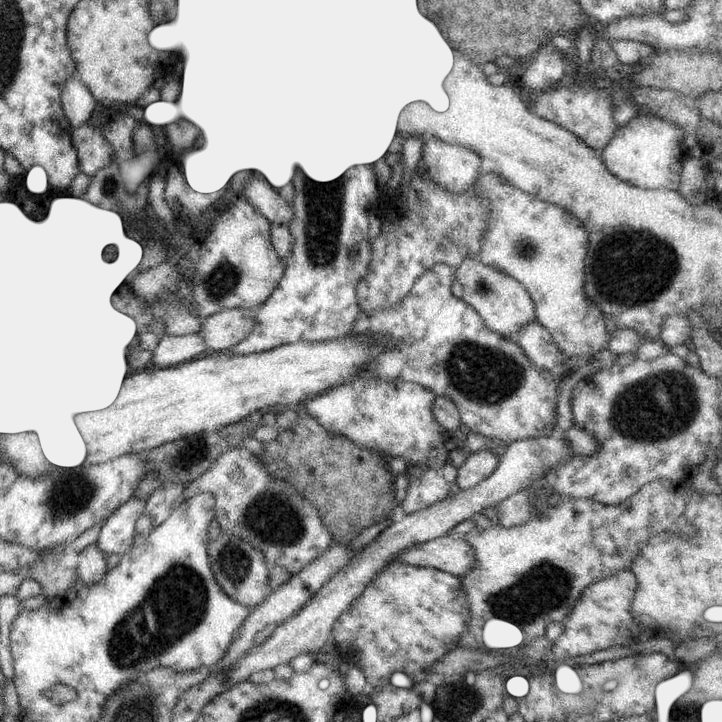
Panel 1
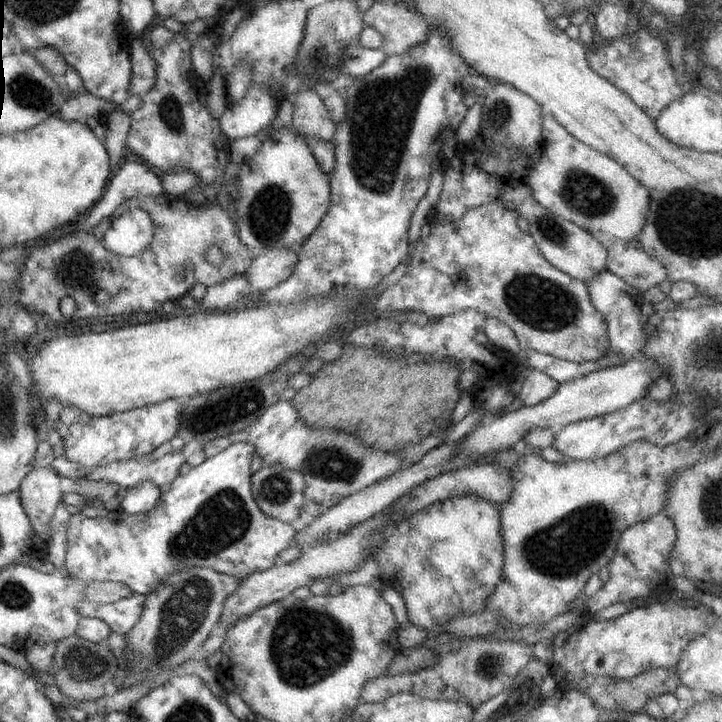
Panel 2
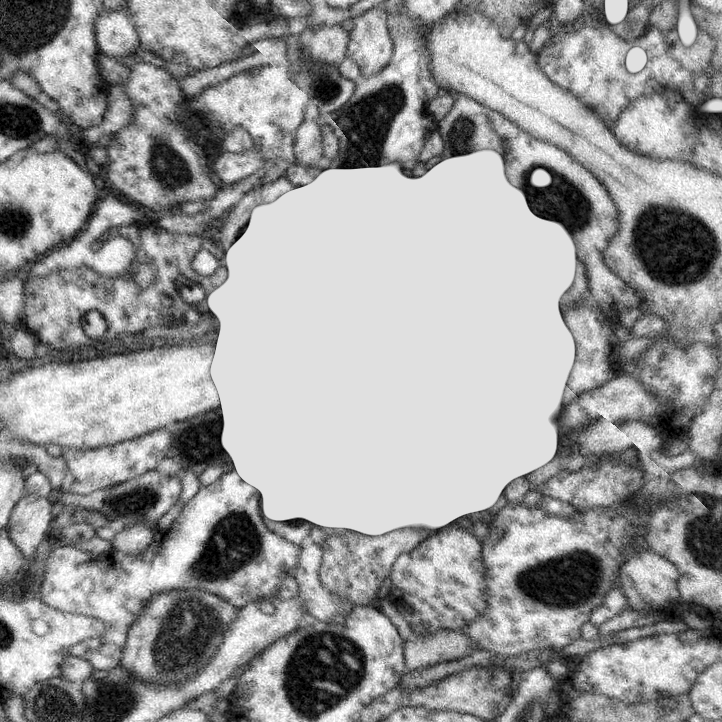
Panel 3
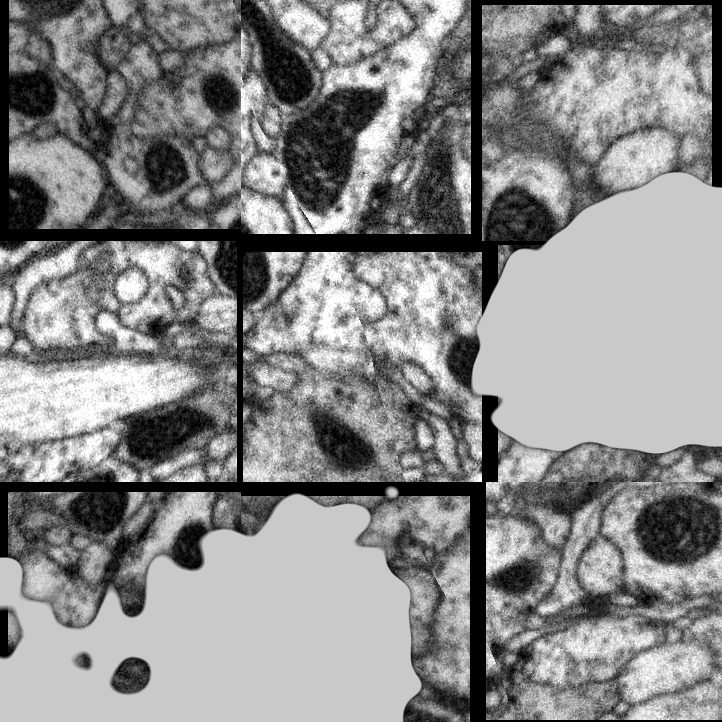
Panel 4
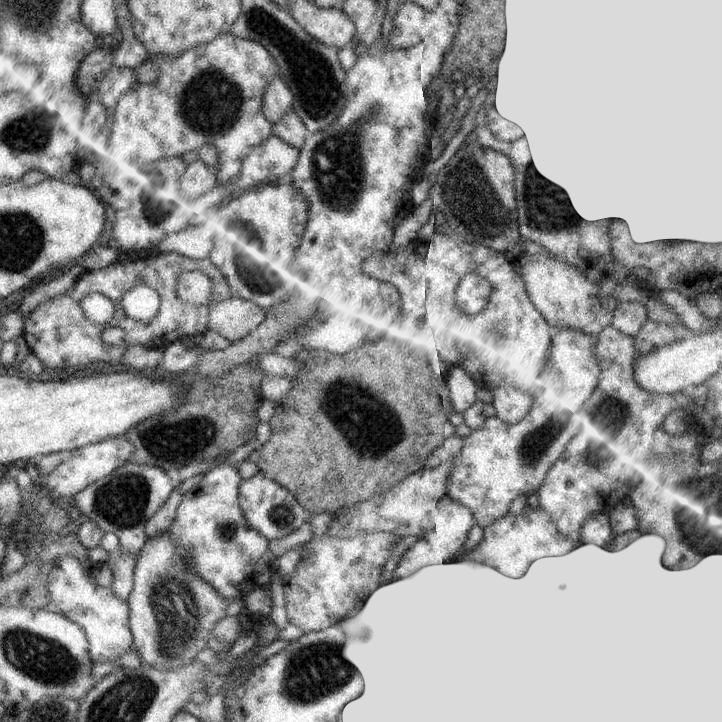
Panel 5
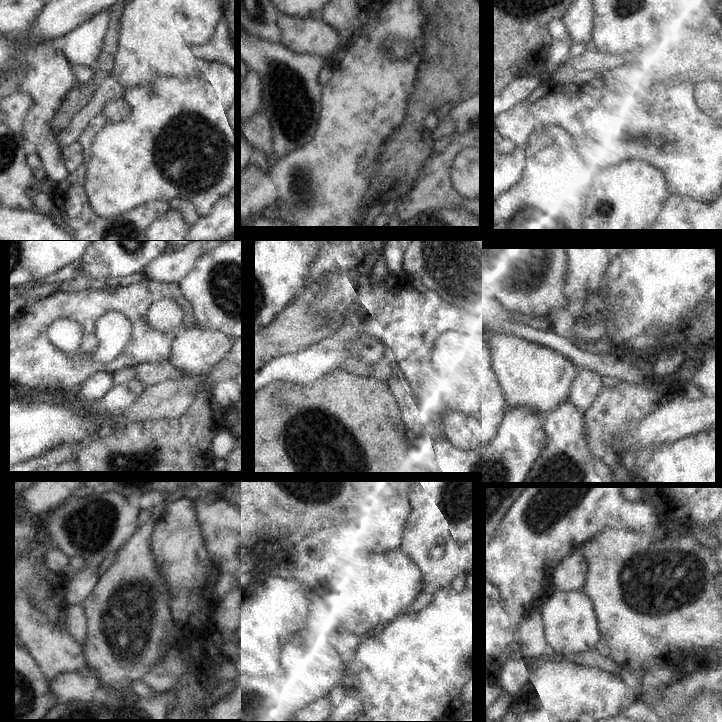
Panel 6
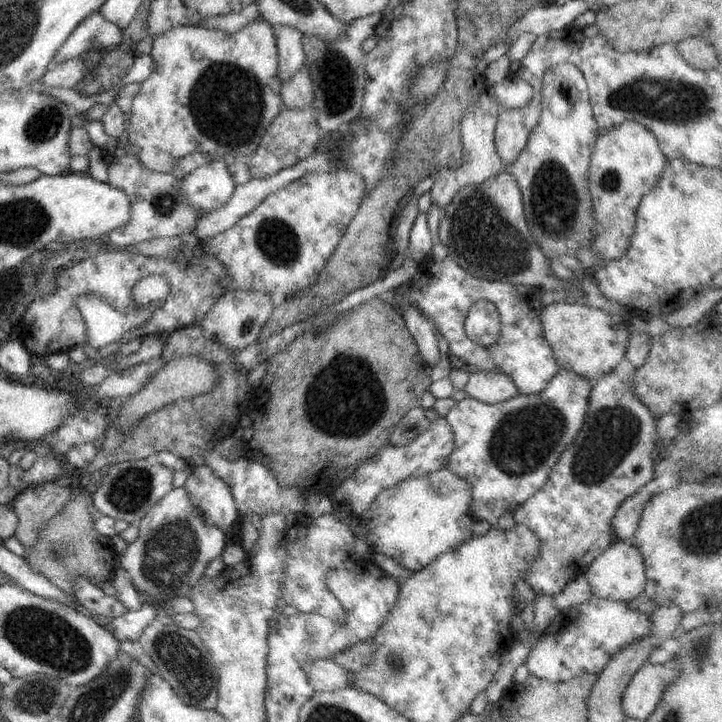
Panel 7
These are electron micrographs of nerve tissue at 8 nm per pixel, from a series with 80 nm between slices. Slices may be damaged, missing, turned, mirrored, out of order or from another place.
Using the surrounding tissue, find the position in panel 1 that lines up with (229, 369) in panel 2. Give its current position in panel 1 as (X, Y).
(172, 421)

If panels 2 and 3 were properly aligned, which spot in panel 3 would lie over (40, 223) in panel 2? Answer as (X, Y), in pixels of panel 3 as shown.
(30, 247)

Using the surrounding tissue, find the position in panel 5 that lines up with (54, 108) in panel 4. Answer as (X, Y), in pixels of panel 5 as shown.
(52, 148)

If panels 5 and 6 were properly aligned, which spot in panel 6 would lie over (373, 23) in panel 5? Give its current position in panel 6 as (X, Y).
(349, 43)

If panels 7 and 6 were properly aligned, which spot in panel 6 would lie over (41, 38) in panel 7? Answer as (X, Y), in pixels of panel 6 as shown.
(0, 62)

